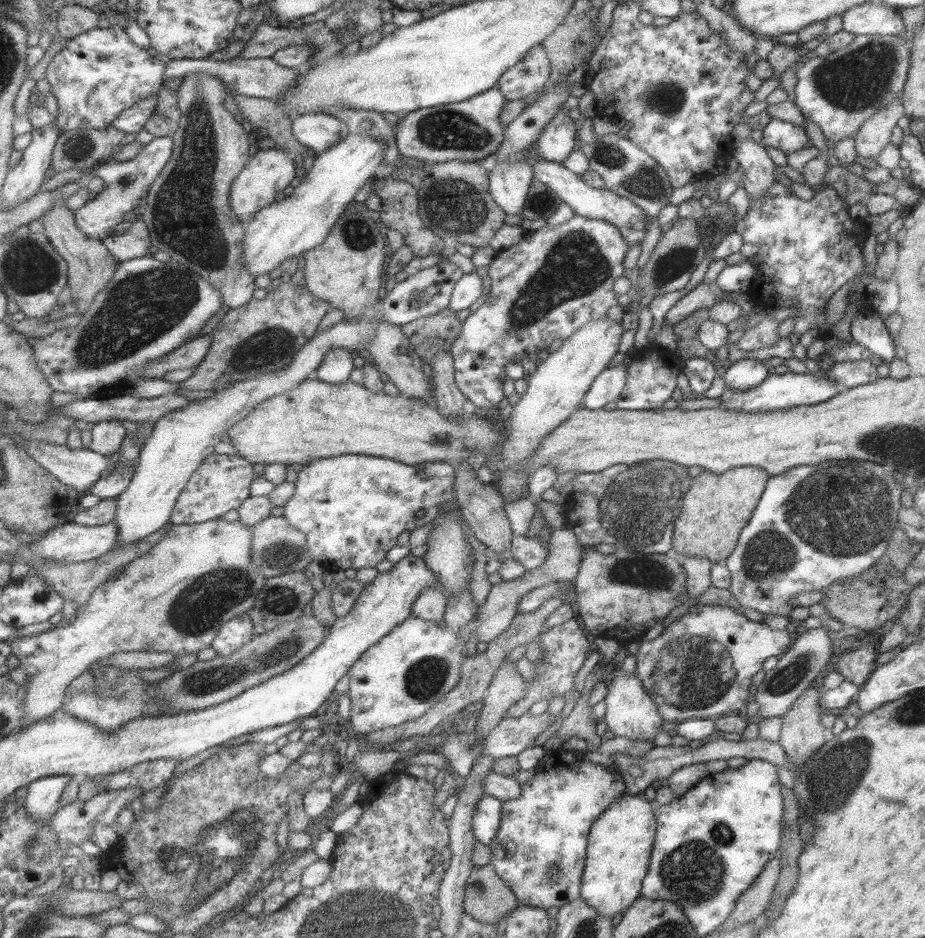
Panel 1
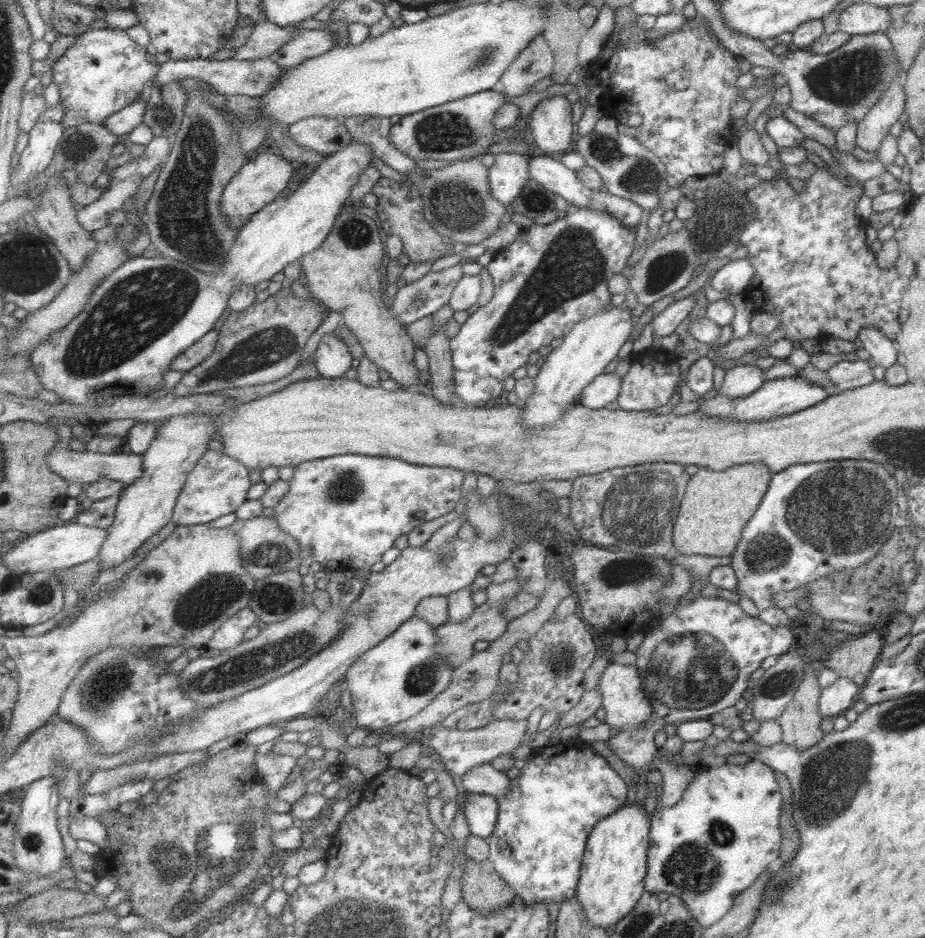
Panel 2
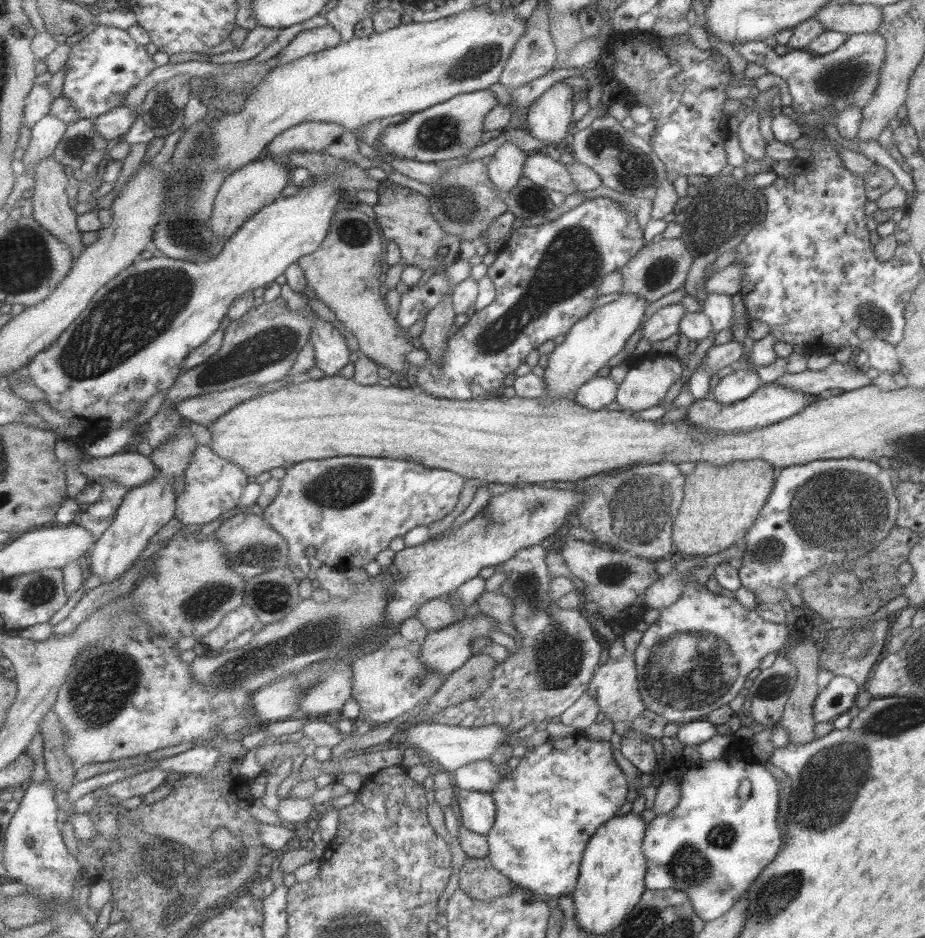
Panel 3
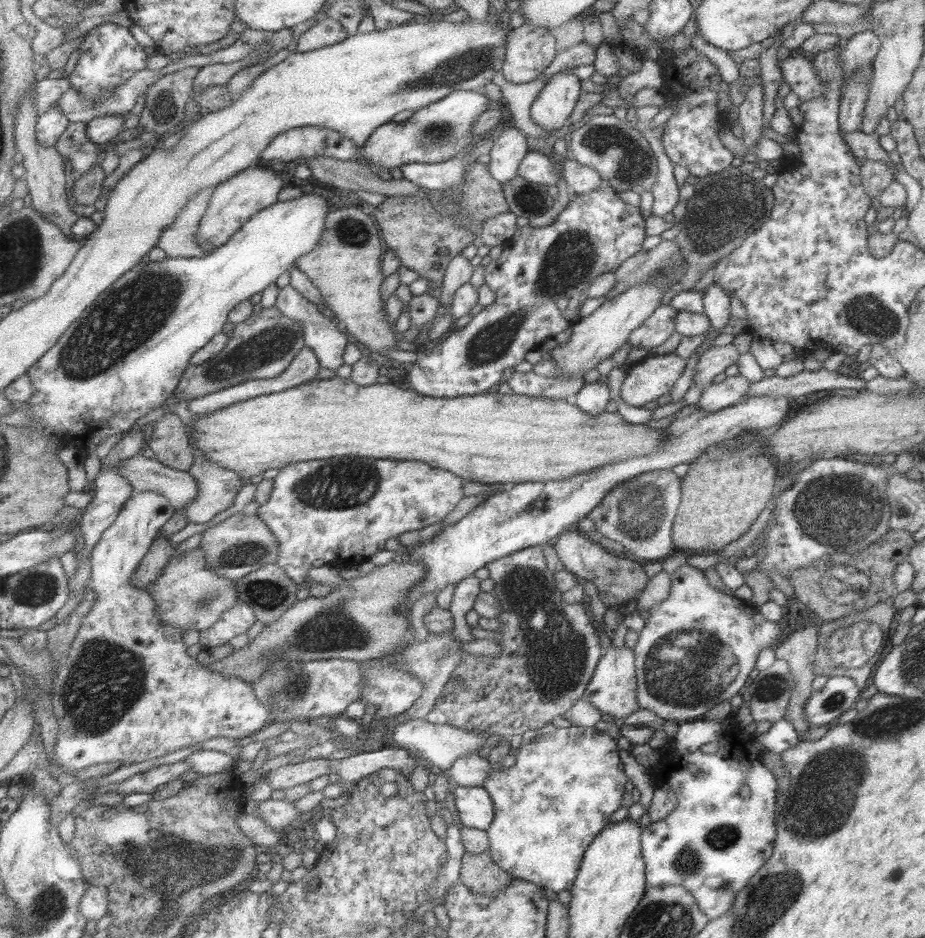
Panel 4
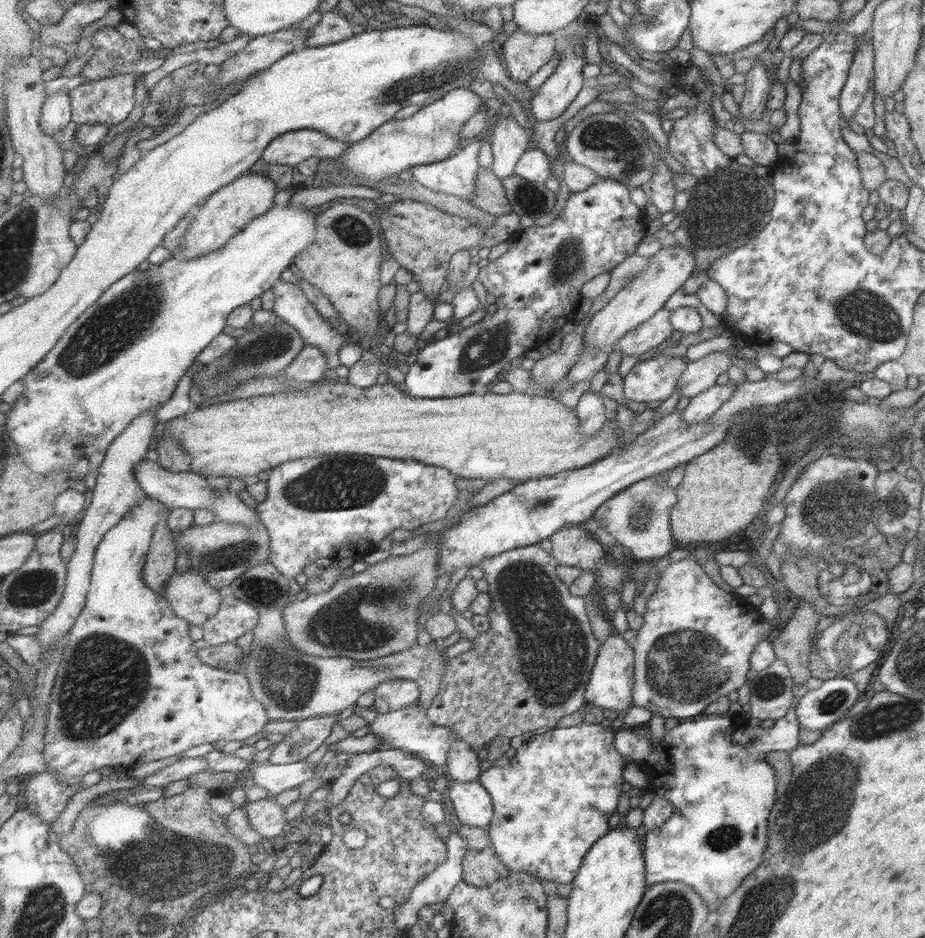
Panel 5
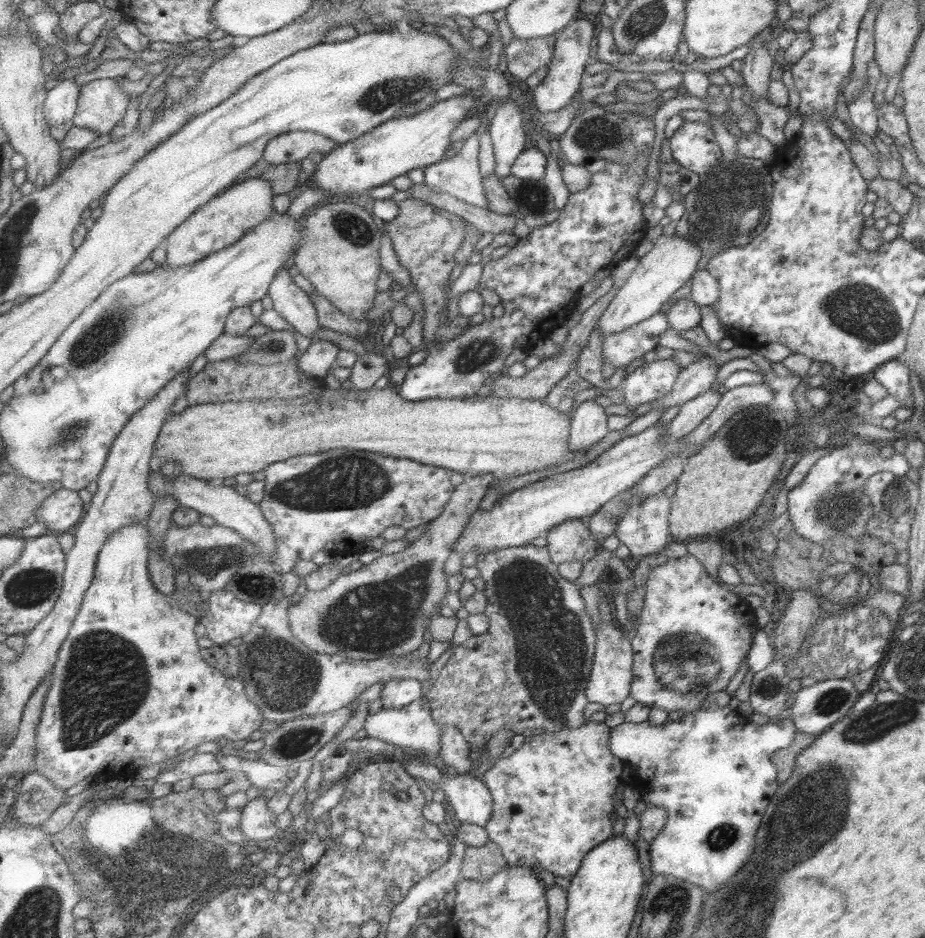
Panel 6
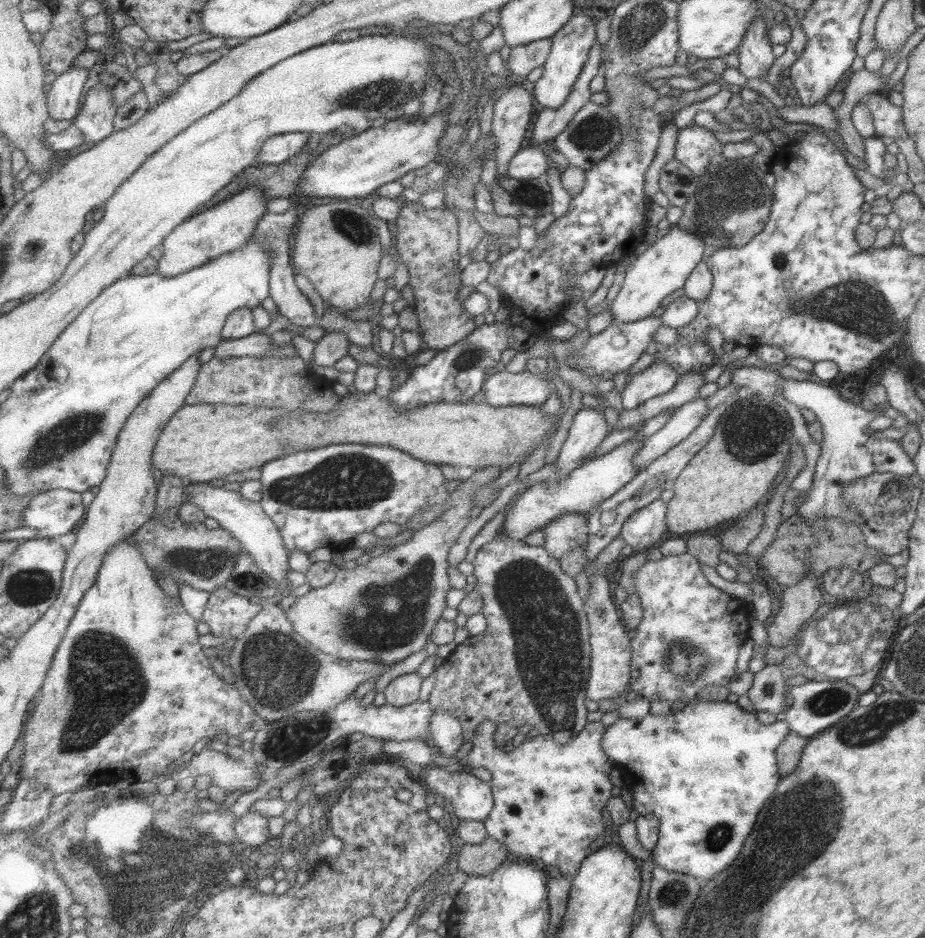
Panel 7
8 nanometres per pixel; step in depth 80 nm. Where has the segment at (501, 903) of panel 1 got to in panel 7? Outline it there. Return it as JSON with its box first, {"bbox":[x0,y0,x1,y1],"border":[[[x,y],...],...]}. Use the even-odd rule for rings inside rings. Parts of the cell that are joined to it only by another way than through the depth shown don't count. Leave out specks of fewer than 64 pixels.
{"bbox":[458,836,506,876],"border":[[[486,836],[481,844],[464,844],[458,853],[458,870],[467,876],[487,876],[506,862],[505,846]]]}

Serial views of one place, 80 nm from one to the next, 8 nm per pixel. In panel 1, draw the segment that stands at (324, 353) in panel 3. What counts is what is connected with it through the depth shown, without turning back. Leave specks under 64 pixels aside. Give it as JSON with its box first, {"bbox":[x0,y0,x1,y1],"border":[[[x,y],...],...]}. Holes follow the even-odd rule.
{"bbox":[314,348,355,384],"border":[[[332,348],[324,362],[316,370],[314,377],[329,384],[349,382],[351,372],[355,370],[355,354],[345,348]]]}

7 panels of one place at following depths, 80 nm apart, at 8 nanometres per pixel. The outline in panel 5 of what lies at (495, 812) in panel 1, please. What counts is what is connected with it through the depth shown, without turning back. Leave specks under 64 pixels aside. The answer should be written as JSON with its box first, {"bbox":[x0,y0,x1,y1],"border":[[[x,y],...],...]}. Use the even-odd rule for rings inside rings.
{"bbox":[447,780,492,828],"border":[[[450,780],[447,787],[449,800],[452,802],[454,812],[462,825],[486,828],[492,817],[492,802],[489,793],[479,784],[473,782],[455,782]]]}

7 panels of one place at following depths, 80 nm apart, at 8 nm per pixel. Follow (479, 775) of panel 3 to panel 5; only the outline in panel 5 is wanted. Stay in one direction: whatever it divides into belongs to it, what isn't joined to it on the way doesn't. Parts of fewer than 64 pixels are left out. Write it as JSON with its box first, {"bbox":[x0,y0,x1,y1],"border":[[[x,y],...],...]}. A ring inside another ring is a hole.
{"bbox":[445,740,485,782],"border":[[[457,740],[449,747],[445,763],[449,780],[455,782],[473,782],[478,780],[485,766],[477,758],[477,753],[471,750],[469,744]]]}

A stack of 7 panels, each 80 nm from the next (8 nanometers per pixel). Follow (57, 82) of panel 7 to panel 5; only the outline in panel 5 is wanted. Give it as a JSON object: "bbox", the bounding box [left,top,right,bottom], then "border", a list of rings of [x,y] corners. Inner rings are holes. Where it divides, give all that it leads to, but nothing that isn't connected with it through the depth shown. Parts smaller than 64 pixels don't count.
{"bbox":[41,90,73,137],"border":[[[60,90],[47,97],[44,104],[41,125],[47,135],[55,137],[73,122],[72,100],[70,90]]]}

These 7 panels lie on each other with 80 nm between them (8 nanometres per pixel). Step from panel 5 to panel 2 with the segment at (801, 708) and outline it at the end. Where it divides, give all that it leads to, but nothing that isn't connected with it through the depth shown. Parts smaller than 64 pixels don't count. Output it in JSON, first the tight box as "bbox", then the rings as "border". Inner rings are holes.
{"bbox":[818,677,860,717],"border":[[[839,677],[831,686],[820,690],[818,700],[819,714],[823,717],[843,715],[857,700],[860,687],[851,680]]]}

